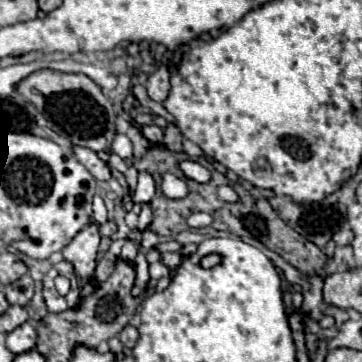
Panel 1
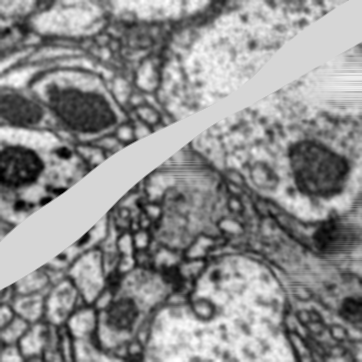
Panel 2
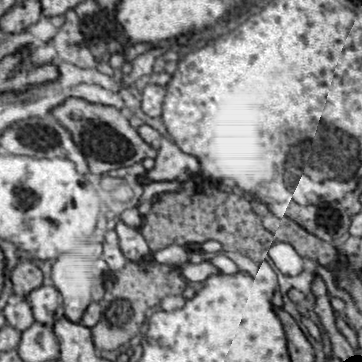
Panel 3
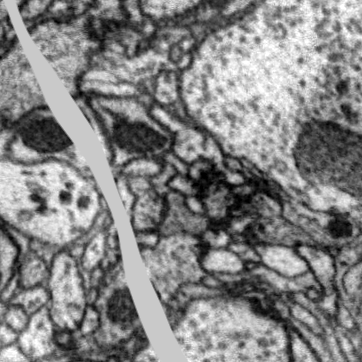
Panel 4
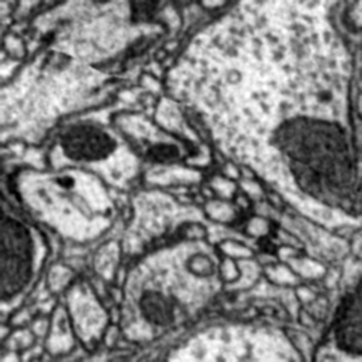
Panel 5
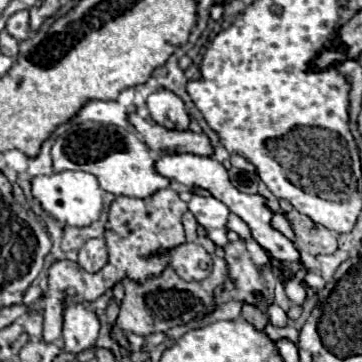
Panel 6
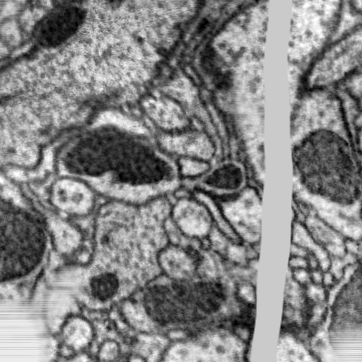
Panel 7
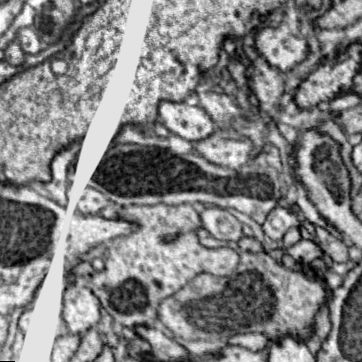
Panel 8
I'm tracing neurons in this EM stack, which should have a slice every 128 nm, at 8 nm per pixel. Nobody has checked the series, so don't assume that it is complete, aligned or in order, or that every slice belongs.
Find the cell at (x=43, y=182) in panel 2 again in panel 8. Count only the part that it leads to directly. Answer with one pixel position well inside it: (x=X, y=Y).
(x=88, y=201)

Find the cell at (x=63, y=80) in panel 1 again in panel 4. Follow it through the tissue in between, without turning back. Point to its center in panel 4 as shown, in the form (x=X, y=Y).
(x=131, y=133)

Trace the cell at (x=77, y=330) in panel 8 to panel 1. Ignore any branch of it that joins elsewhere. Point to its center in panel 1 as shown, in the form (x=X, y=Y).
(x=23, y=340)

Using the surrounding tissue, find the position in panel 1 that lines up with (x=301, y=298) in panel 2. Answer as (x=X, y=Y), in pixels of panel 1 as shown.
(x=293, y=286)

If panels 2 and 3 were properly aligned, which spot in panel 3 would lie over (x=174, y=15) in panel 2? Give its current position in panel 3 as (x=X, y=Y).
(x=180, y=39)

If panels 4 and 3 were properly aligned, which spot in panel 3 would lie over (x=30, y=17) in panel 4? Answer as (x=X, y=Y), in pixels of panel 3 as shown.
(x=22, y=29)

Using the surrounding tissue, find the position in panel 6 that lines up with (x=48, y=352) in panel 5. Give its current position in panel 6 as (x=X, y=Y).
(x=37, y=346)

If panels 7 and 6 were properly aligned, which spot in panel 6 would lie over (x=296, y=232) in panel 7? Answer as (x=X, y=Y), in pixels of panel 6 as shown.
(x=286, y=231)

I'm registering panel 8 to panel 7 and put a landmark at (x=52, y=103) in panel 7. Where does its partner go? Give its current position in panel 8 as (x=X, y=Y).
(x=53, y=101)

